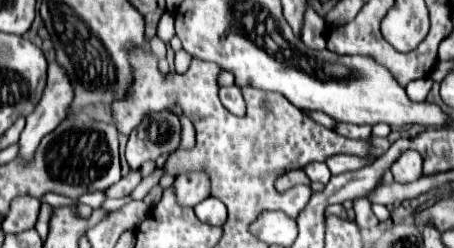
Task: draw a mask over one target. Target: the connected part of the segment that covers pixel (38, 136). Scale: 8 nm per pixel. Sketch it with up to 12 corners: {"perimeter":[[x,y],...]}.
{"perimeter":[[50,63],[44,95],[18,141],[30,163],[44,135],[66,119],[74,97],[58,63]]}

